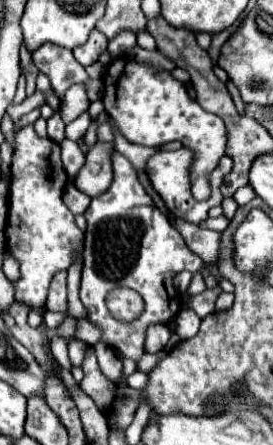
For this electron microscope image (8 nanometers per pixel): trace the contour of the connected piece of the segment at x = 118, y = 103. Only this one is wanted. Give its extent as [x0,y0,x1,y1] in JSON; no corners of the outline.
[103,58,227,200]

